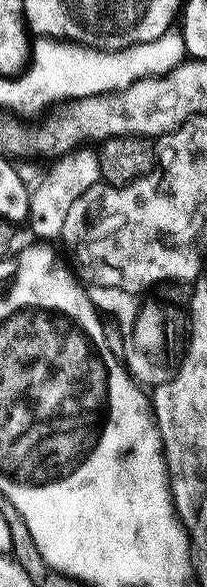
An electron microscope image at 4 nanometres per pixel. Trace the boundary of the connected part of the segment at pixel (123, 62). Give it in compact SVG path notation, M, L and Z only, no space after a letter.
M171 30L160 34L158 38L132 44L129 48L107 50L101 46L87 46L71 42L66 38L40 36L33 41L32 55L25 69L30 76L44 76L48 84L58 84L64 80L62 102L84 99L86 96L100 96L106 93L120 92L132 82L147 76L162 76L170 72L177 64L187 59L188 49L181 31Z

